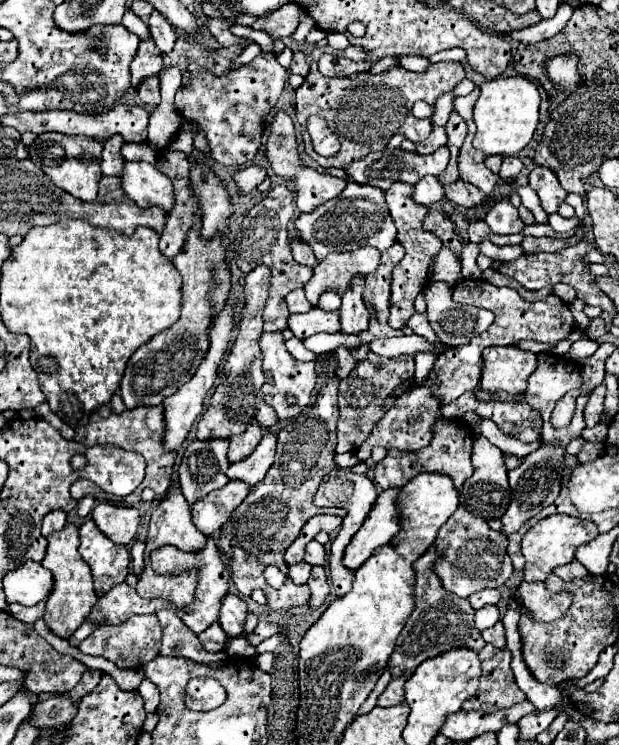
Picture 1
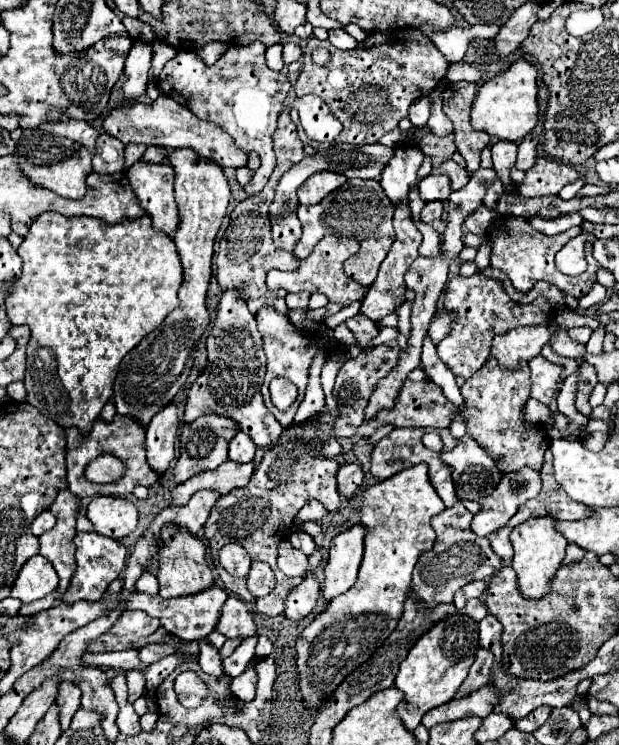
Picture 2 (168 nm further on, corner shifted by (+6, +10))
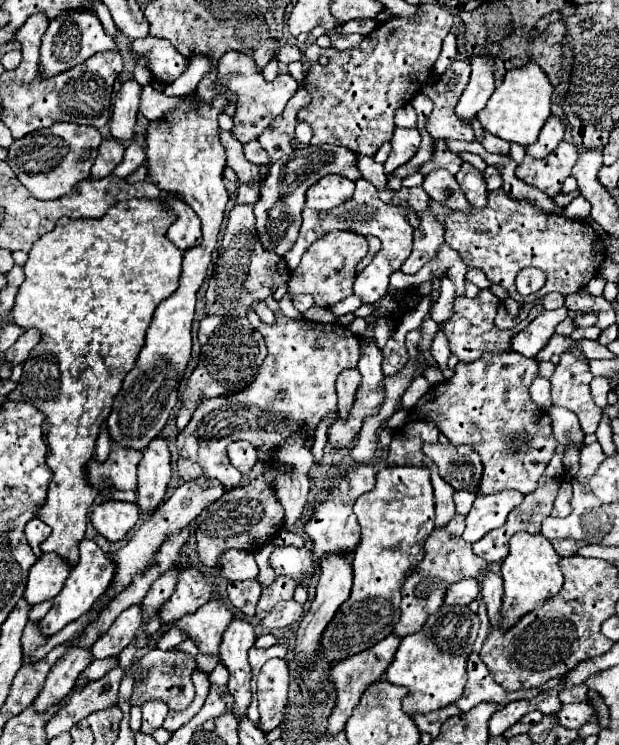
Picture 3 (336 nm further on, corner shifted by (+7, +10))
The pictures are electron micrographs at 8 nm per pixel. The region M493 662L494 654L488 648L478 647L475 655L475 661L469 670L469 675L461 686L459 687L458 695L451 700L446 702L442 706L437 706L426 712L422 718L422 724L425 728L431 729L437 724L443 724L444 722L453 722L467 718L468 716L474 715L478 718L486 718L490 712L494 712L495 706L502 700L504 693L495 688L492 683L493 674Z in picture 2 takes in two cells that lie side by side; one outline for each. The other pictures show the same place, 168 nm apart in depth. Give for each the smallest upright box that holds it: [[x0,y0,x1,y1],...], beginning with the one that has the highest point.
[[458,647,494,697],[422,684,504,729]]

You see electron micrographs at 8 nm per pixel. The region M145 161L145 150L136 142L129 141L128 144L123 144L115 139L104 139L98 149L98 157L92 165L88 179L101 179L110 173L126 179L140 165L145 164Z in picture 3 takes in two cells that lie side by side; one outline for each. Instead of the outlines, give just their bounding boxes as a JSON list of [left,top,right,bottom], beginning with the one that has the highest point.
[[88,140,126,179],[112,141,146,179]]

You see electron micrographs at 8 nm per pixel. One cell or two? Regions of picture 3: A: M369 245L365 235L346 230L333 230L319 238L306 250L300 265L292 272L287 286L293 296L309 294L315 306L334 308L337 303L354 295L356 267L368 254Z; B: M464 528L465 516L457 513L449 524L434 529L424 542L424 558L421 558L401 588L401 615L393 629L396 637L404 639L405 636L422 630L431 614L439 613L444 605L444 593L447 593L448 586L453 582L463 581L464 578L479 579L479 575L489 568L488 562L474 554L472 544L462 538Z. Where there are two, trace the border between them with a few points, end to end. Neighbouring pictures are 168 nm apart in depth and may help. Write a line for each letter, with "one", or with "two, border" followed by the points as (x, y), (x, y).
A: one
B: one

